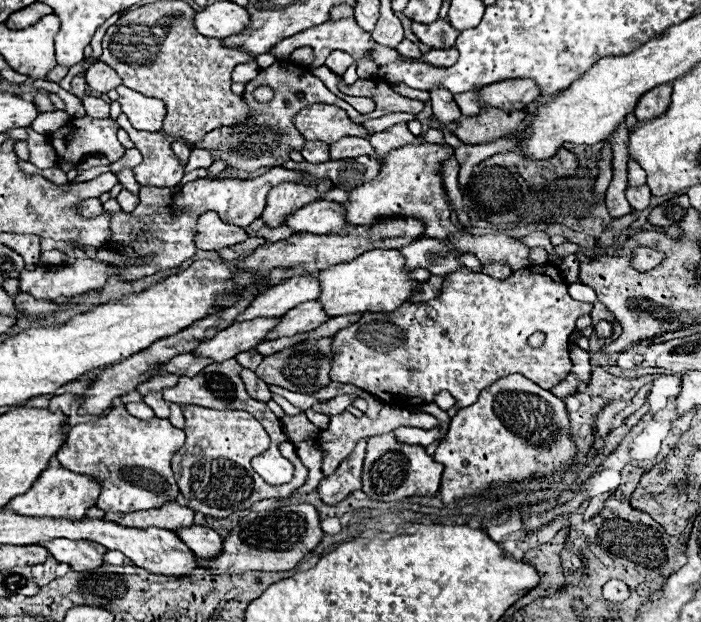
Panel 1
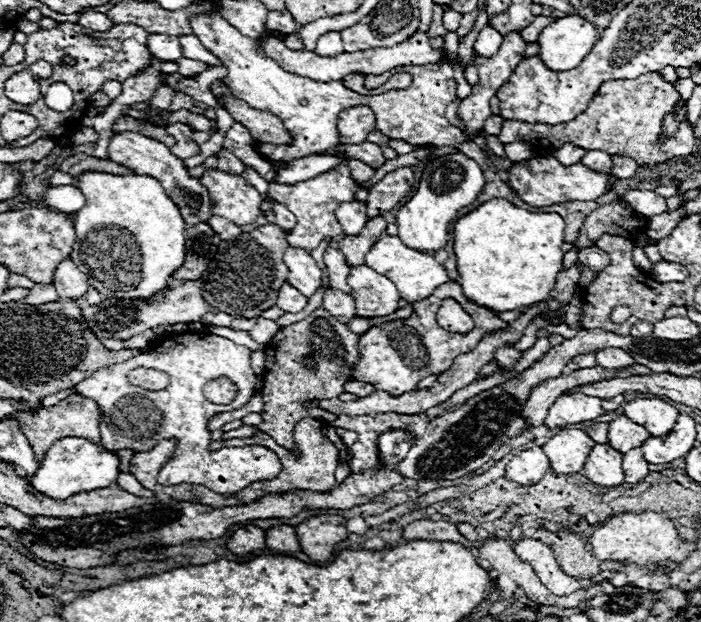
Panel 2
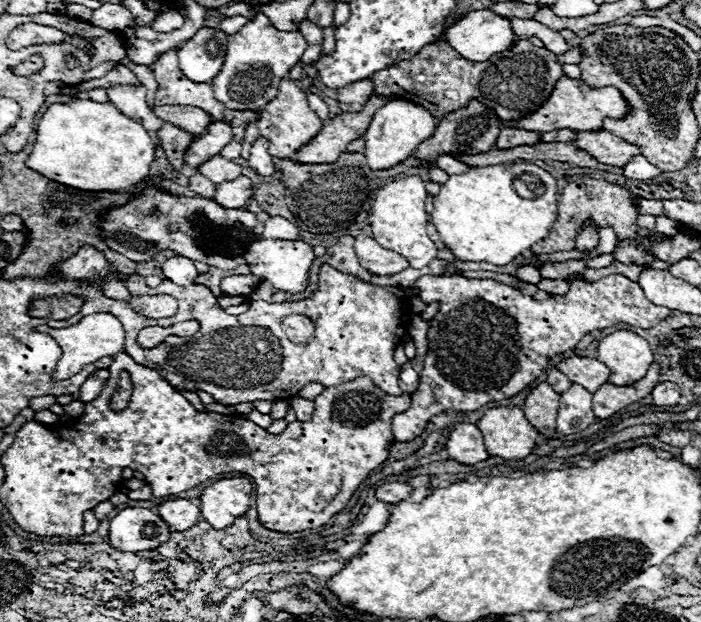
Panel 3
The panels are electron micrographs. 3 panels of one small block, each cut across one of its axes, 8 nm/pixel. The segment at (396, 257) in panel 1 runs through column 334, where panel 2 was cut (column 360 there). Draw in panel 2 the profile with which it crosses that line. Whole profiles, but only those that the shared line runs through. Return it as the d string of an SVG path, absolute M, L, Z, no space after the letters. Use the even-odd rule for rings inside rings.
M366 264L350 268L348 286L352 288L350 294L356 302L356 314L362 318L388 316L398 310L400 294L396 284L390 278L372 272Z

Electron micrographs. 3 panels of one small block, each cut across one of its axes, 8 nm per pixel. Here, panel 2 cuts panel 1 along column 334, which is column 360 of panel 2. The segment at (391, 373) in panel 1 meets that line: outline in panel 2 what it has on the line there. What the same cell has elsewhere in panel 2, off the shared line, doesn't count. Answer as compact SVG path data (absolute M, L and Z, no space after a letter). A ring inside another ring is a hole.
M456 282L442 284L440 288L436 288L436 292L432 292L432 296L428 296L428 300L418 300L416 304L412 304L412 316L404 320L392 320L380 326L372 326L368 332L358 336L360 358L352 368L352 378L360 382L368 382L376 390L386 390L394 396L400 396L404 392L414 390L422 378L446 372L452 366L454 358L464 352L470 352L484 334L506 326L508 324L496 318L490 310L468 302L466 296L462 294L462 288ZM444 298L454 298L472 316L474 328L468 334L448 332L436 324L436 312Z

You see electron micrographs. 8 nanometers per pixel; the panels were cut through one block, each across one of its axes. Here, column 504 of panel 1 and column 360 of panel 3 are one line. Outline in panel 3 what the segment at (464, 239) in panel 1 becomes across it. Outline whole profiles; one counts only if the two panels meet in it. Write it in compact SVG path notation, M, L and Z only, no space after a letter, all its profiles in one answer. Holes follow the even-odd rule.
M358 236L356 238L356 254L358 260L368 272L376 274L398 274L400 270L408 268L408 262L382 246L378 246L370 236Z

